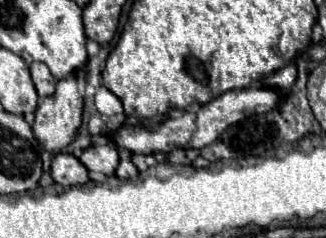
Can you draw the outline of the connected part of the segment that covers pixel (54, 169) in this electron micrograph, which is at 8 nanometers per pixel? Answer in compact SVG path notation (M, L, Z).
M55 153L49 165L49 173L55 183L71 187L87 183L87 169L69 153Z

